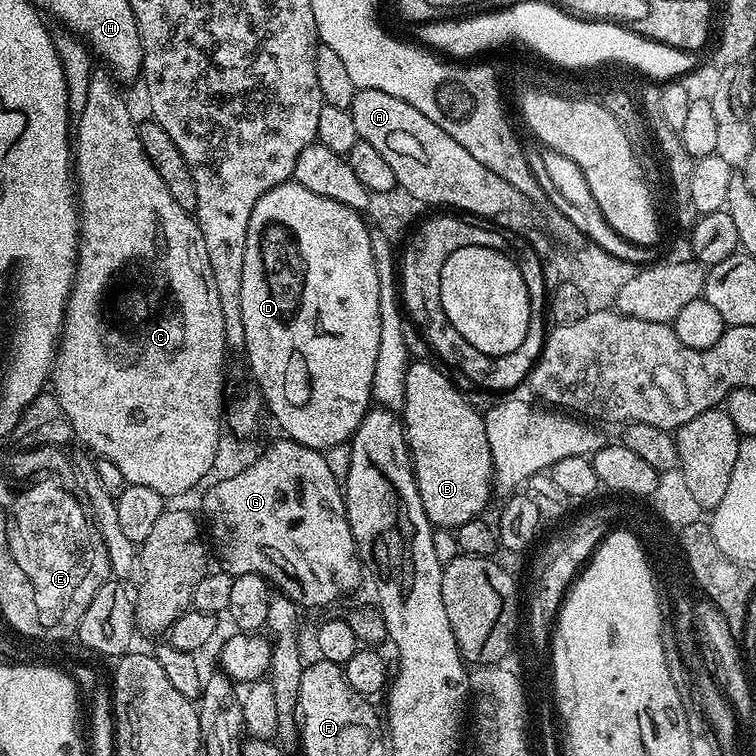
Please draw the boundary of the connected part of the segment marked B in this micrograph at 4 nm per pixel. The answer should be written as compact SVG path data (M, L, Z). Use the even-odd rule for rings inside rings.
M420 360L409 363L406 370L406 388L402 409L404 434L408 437L408 451L412 457L412 471L416 474L422 510L436 528L457 530L466 522L477 519L488 504L488 495L494 492L492 451L486 438L484 417L432 364Z

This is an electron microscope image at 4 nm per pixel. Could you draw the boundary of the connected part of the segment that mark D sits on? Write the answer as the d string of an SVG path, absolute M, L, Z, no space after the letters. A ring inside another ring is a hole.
M289 182L271 188L254 206L248 223L246 234L246 258L242 258L242 325L245 326L245 344L243 355L248 355L248 368L252 371L251 379L264 398L267 411L272 412L274 419L280 423L285 437L298 442L307 448L327 450L339 444L348 444L352 435L358 430L362 418L368 413L373 403L372 383L378 362L378 342L382 338L382 318L378 306L378 274L374 266L374 250L372 249L373 233L368 232L359 211L350 206L342 206L342 202L334 202L334 198L322 198L322 194L314 194L314 190L306 190L306 186Z

